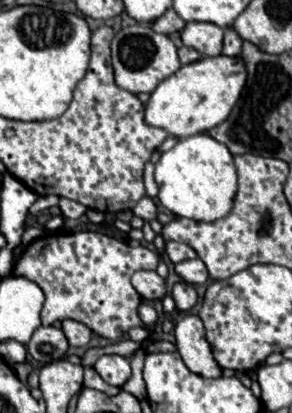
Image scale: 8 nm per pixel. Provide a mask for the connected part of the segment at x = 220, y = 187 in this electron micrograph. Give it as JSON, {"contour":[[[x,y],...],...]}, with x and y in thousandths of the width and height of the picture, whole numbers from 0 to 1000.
{"contour":[[[712,322],[616,337],[582,366],[555,370],[534,395],[527,433],[555,501],[589,511],[596,521],[671,535],[740,535],[781,521],[815,458],[795,370],[767,346],[740,341]]]}

